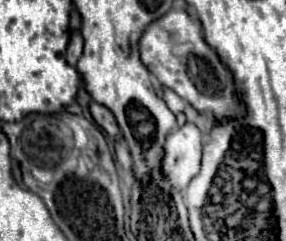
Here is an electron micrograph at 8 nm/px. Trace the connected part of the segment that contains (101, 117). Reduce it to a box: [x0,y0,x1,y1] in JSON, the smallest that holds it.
[90,101,122,139]

